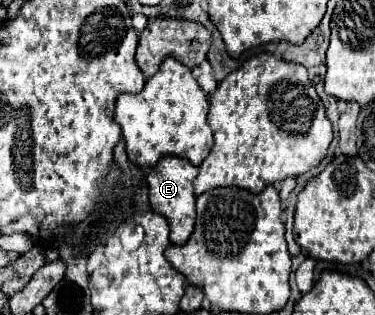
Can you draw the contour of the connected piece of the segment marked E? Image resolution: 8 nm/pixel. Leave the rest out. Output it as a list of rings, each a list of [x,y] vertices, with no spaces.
[[[172,155],[162,157],[146,175],[150,207],[152,207],[152,211],[166,217],[166,221],[170,225],[170,241],[174,245],[184,245],[194,231],[196,195],[192,189],[192,181],[196,179],[196,175],[198,175],[198,167],[190,165],[188,161],[184,161],[180,157],[172,157]]]

